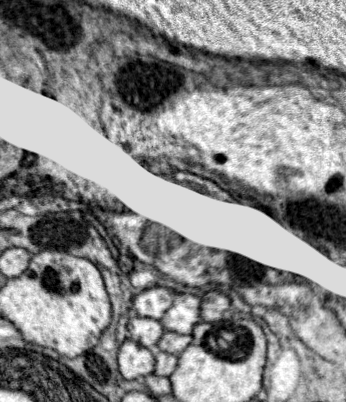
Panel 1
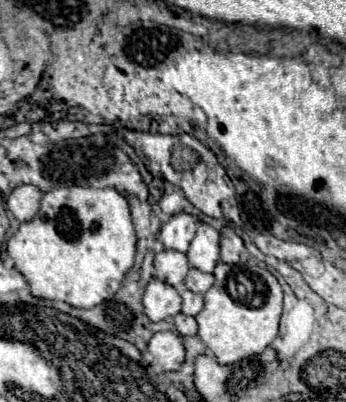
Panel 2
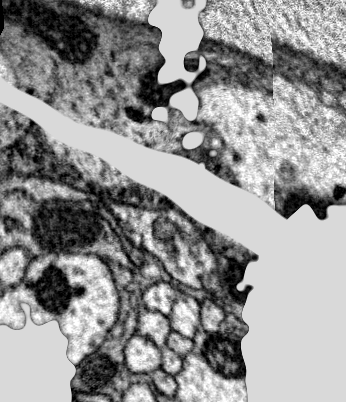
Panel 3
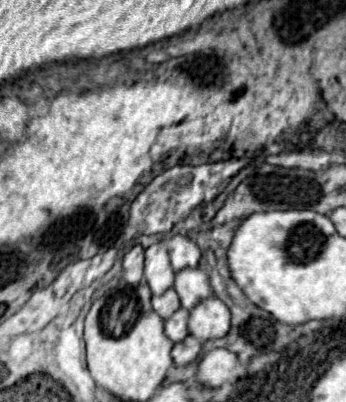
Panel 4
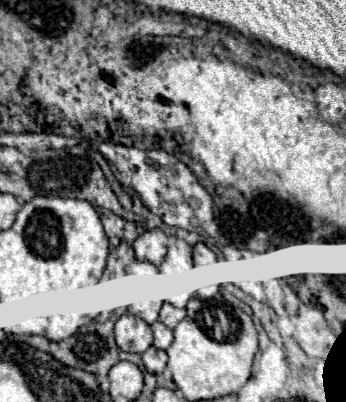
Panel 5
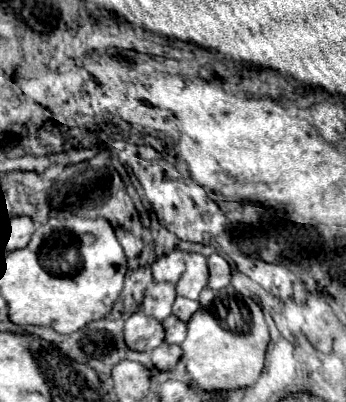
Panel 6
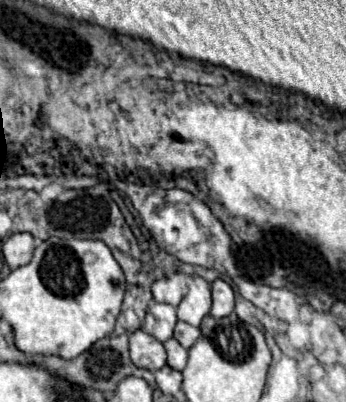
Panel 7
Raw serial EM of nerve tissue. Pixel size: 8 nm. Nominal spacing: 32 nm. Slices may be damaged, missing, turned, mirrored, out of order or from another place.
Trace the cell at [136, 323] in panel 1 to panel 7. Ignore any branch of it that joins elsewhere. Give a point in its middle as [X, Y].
[161, 318]

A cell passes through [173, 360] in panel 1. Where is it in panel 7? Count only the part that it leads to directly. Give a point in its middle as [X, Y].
[177, 355]

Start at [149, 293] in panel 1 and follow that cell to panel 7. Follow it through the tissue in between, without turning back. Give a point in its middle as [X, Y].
[172, 291]

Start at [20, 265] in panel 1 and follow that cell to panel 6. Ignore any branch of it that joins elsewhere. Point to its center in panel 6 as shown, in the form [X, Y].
[17, 233]

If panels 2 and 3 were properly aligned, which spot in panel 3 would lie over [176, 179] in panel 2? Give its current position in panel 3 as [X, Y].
[157, 250]

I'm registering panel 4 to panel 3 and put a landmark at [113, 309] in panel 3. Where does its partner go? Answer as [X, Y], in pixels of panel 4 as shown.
[235, 266]

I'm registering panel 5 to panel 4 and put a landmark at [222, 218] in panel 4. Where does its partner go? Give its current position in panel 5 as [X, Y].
[113, 204]

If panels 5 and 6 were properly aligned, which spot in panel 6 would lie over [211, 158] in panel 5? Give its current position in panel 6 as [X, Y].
[196, 163]

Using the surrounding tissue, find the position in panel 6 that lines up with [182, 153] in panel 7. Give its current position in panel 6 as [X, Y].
[151, 116]

